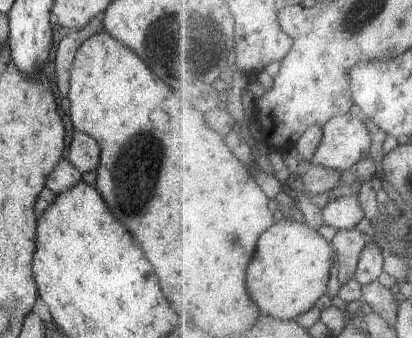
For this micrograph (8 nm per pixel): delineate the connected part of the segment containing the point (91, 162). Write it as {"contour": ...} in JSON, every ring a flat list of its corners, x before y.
{"contour":[[75,132,67,151,67,159,81,173,95,171,100,164,100,145,91,136]]}

